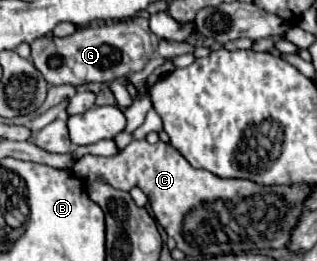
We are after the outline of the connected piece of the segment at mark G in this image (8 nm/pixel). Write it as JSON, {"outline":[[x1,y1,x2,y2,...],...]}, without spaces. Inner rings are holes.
{"outline":[[135,17,127,21,117,21,113,25,79,27,73,35,63,39,53,35,35,39,31,43,31,59,49,85,69,83,81,87,95,81,109,83,117,77,141,71,147,65,147,61,155,55,157,45,159,39,151,33,147,19]]}

